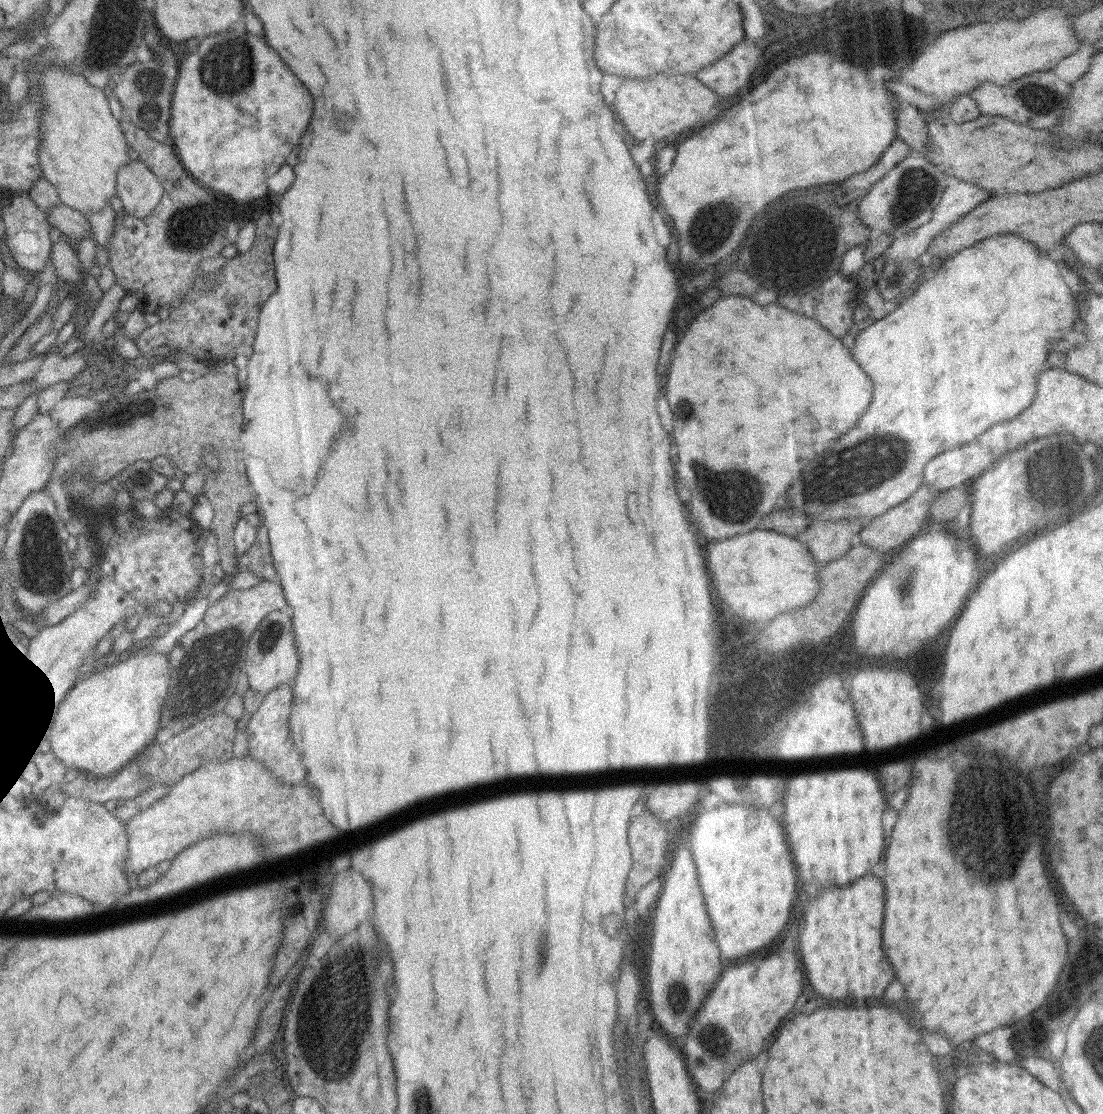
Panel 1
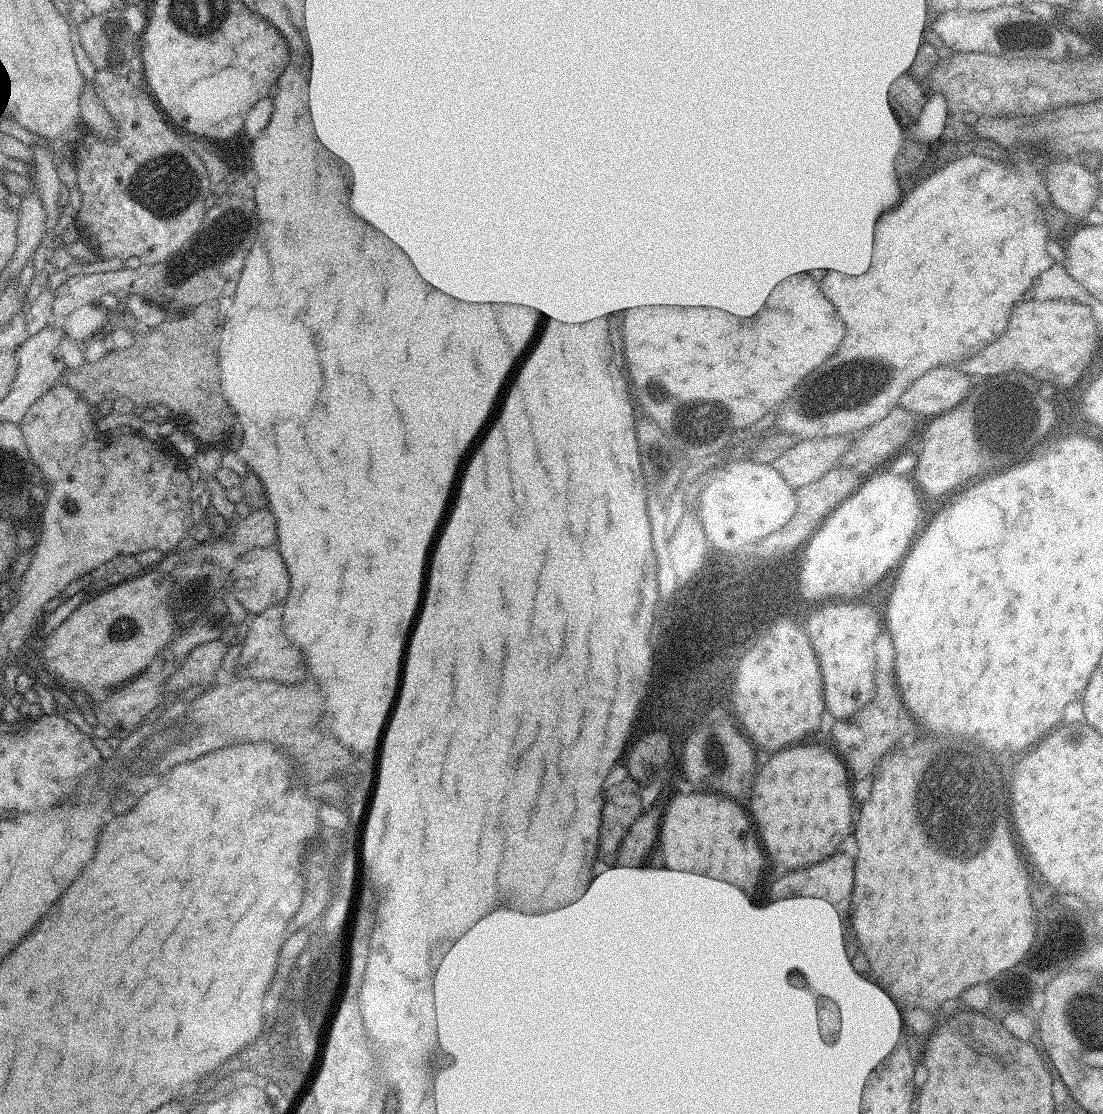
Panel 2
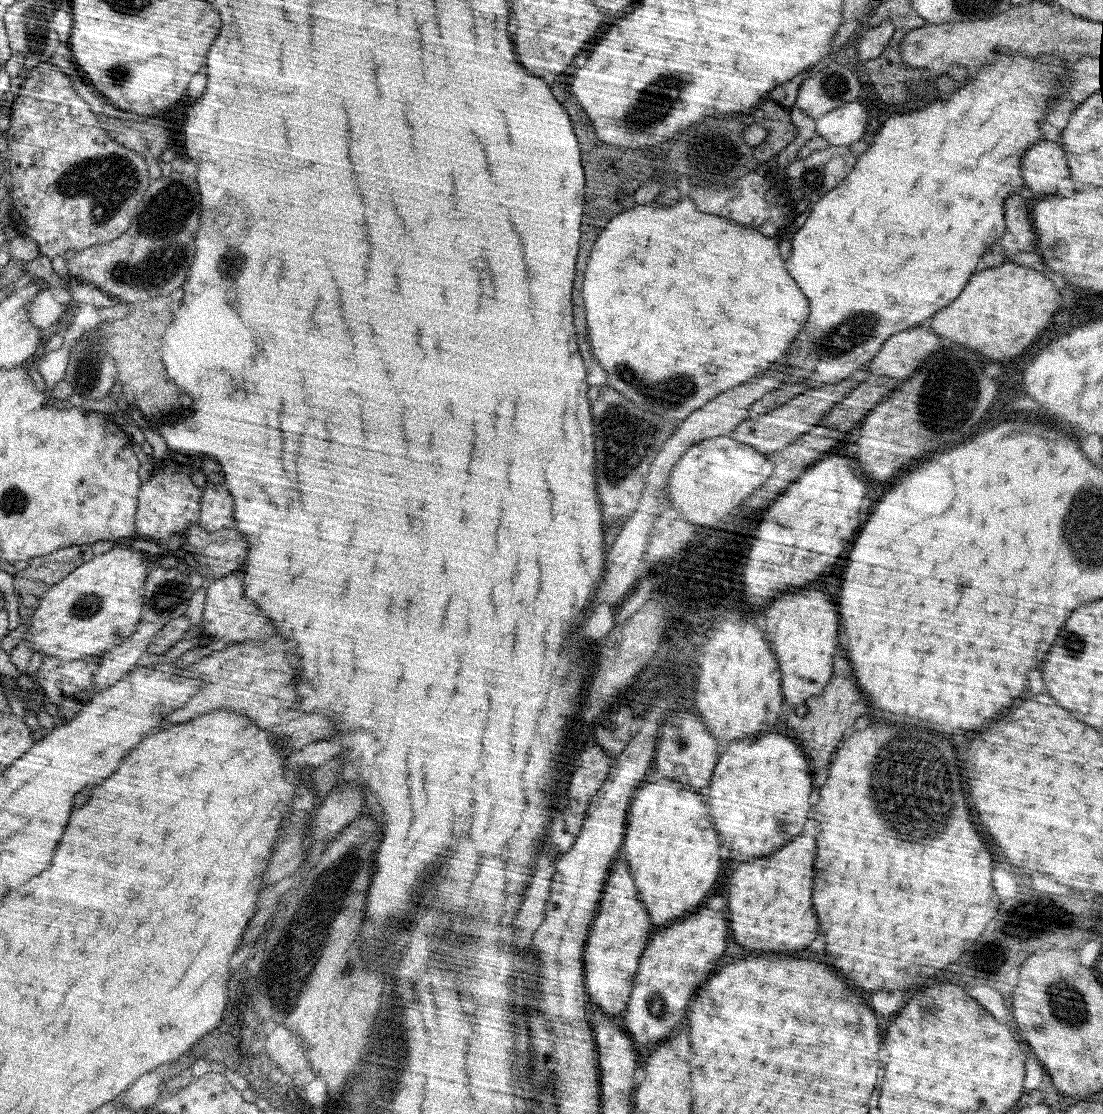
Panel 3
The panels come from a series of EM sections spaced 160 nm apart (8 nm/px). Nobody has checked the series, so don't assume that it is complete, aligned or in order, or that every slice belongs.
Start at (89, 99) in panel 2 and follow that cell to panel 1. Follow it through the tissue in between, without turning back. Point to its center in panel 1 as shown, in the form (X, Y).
(138, 190)

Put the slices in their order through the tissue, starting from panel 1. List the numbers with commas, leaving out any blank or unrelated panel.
1, 2, 3

